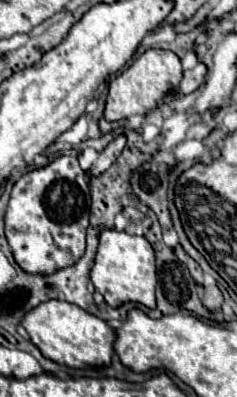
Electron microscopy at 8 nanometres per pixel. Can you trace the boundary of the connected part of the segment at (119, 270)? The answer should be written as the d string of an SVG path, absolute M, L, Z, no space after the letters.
M107 229L99 237L99 249L95 257L95 265L91 269L91 283L95 291L99 291L107 305L121 307L127 301L141 303L149 309L155 309L155 285L157 285L157 271L155 271L155 253L153 247L145 237L129 235L125 231Z

